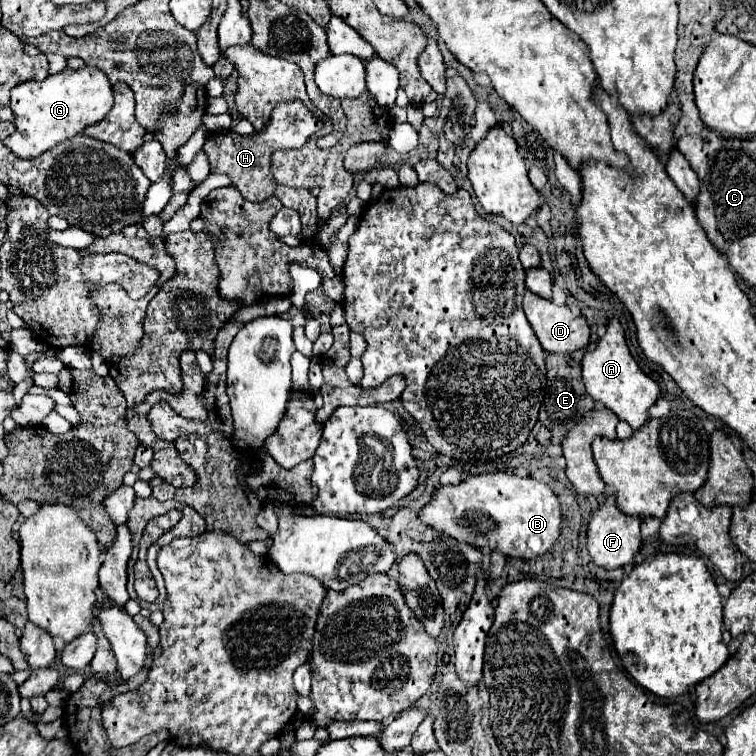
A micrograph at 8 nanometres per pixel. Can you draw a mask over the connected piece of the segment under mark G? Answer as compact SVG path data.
M81 68L81 70L63 70L55 76L47 76L41 82L23 82L17 84L11 90L11 110L15 114L15 132L5 138L5 146L17 154L19 158L35 158L41 156L43 152L47 152L49 148L57 146L59 142L65 142L67 138L73 138L75 134L81 134L89 124L97 124L99 120L103 120L107 116L107 112L113 106L113 90L111 84L107 80L105 74L101 74L101 70L97 68Z

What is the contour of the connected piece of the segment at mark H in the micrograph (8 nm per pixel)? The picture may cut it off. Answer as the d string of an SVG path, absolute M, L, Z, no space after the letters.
M293 100L293 102L279 102L273 112L269 122L265 124L263 130L253 132L251 136L241 136L233 130L221 132L221 152L209 158L211 172L221 172L227 174L233 182L233 186L241 192L241 196L249 202L263 202L275 192L275 178L269 170L269 158L275 150L281 148L301 148L313 134L317 134L325 122L317 118L313 112L305 108L303 102Z

